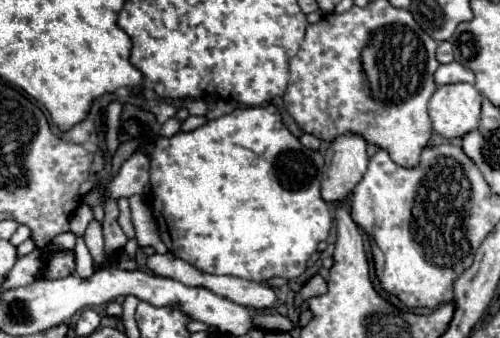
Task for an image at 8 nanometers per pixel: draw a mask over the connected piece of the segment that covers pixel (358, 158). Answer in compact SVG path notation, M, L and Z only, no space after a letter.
M346 134L336 138L326 152L322 200L328 204L346 202L354 186L362 180L366 164L368 164L368 154L362 136Z

